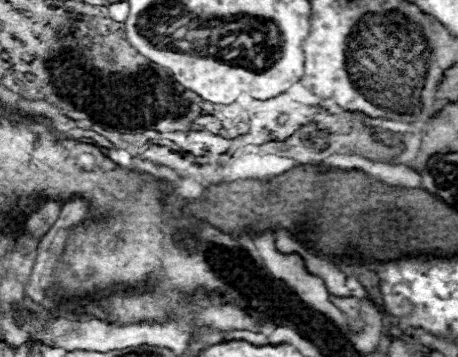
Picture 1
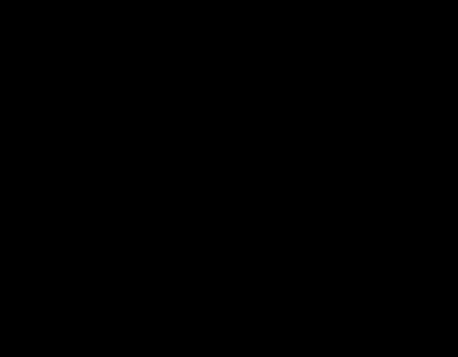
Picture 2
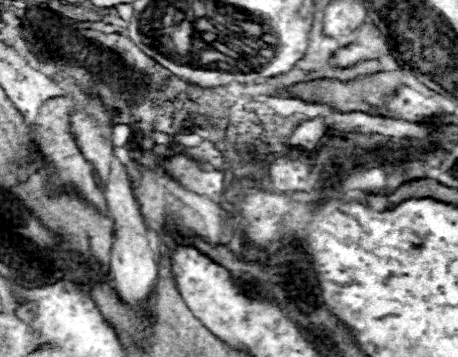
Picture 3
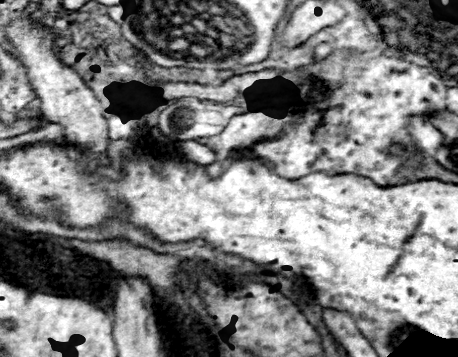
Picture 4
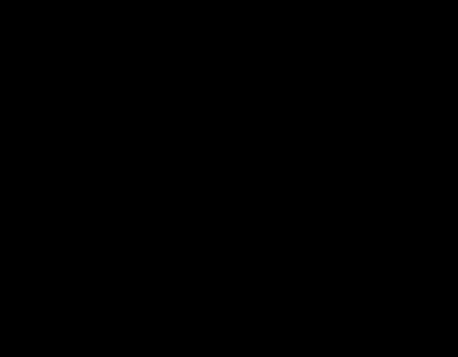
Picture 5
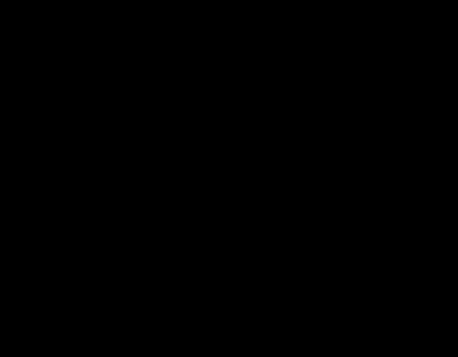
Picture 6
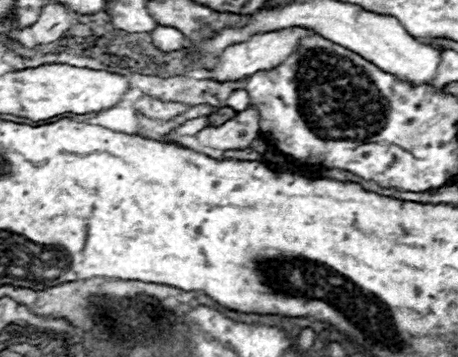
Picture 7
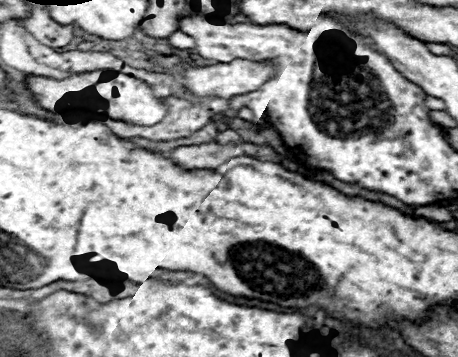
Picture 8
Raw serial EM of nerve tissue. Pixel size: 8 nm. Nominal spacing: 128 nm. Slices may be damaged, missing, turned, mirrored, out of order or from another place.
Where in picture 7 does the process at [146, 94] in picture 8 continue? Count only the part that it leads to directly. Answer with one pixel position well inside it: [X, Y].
[42, 94]

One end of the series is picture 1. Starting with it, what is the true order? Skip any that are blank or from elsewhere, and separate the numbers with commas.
1, 3, 4, 7, 8

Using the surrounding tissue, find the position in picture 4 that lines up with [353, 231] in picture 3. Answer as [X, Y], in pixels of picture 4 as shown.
[348, 220]

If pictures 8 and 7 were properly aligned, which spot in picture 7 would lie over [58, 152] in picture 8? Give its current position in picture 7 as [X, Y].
[60, 155]

